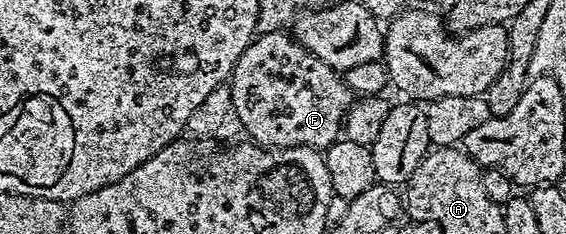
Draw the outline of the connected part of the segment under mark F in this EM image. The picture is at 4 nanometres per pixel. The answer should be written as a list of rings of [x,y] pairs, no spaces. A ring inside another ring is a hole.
[[[285,32],[254,37],[243,56],[239,56],[227,85],[233,101],[232,117],[241,121],[242,128],[253,137],[250,139],[262,148],[308,146],[318,152],[328,150],[342,137],[345,113],[355,101],[353,91],[345,86],[345,81],[338,71],[323,64],[323,60],[303,49],[296,38]]]

